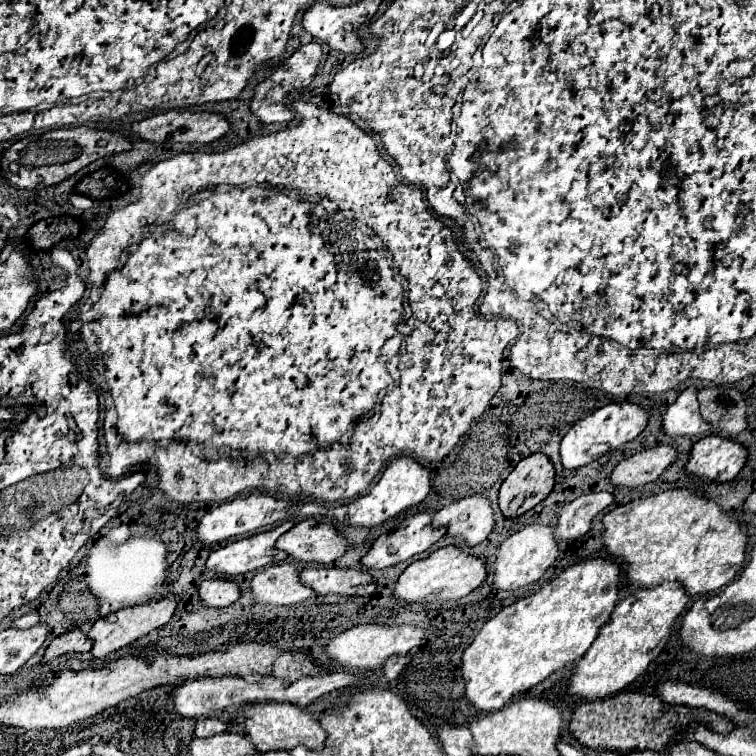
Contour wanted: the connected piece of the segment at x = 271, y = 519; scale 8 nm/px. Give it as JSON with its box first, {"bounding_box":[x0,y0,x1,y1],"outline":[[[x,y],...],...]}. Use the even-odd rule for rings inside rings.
{"bounding_box":[197,494,289,544],"outline":[[[251,494],[247,498],[237,498],[237,500],[231,500],[231,502],[225,502],[217,508],[211,508],[197,524],[197,540],[201,544],[215,544],[215,542],[223,542],[231,536],[239,536],[239,534],[249,534],[257,528],[263,528],[263,526],[273,526],[277,520],[285,518],[287,516],[287,508],[289,508],[289,502],[285,500],[275,500],[271,496],[265,496],[265,494]]]}

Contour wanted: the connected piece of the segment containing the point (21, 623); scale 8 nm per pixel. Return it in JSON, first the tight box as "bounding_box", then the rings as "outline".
{"bounding_box":[13,612,39,630],"outline":[[[29,612],[29,614],[21,616],[21,618],[17,618],[17,620],[13,622],[13,628],[27,630],[27,628],[31,628],[31,626],[35,626],[35,624],[39,624],[39,616],[37,616],[35,612]]]}

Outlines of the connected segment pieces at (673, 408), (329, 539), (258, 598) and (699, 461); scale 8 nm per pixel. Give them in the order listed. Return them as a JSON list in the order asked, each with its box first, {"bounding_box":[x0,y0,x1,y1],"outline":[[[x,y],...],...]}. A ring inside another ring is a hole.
[{"bounding_box":[661,388,711,436],"outline":[[[687,388],[665,410],[661,432],[667,436],[705,436],[711,426],[699,416],[697,388]]]},{"bounding_box":[277,520,345,564],"outline":[[[303,520],[277,540],[277,548],[285,550],[295,562],[331,564],[345,552],[345,540],[331,524]]]},{"bounding_box":[251,564,311,606],"outline":[[[277,564],[259,570],[251,580],[251,596],[259,604],[289,606],[307,600],[311,588],[299,584],[299,568],[293,564]]]},{"bounding_box":[685,436,747,482],"outline":[[[705,436],[693,444],[685,474],[693,474],[711,482],[733,480],[747,460],[747,450],[733,440],[721,436]]]}]

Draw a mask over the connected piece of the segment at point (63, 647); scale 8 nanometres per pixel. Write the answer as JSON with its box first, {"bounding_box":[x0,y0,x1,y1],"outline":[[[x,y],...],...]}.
{"bounding_box":[43,630,91,664],"outline":[[[71,630],[71,632],[65,632],[65,634],[57,636],[47,646],[45,656],[43,656],[43,664],[53,662],[55,658],[65,656],[67,652],[89,652],[89,650],[91,650],[91,642],[85,638],[85,634],[79,632],[79,630]]]}

